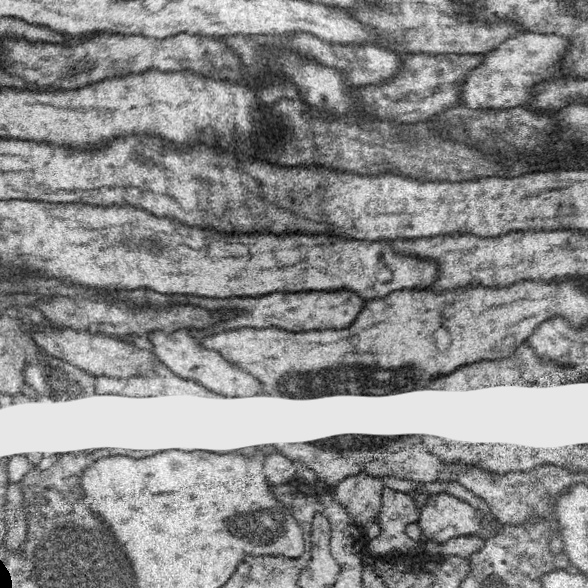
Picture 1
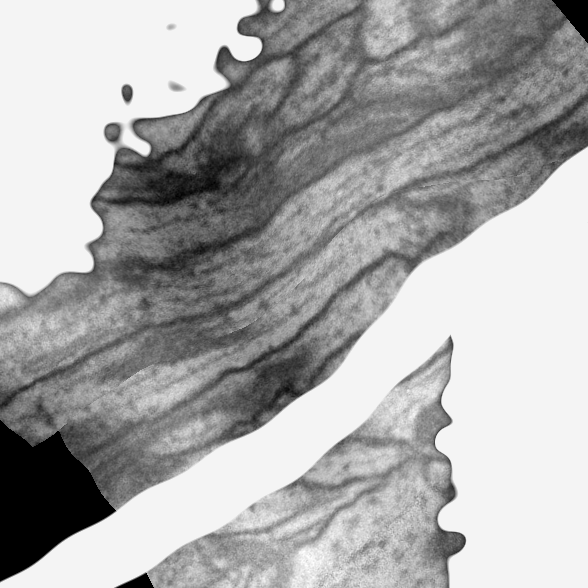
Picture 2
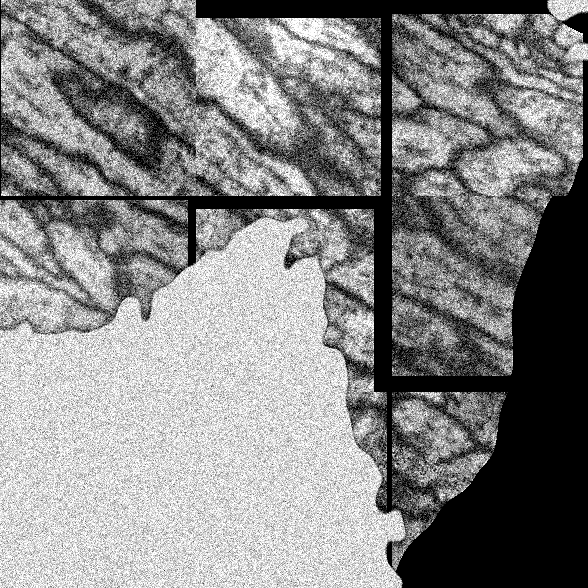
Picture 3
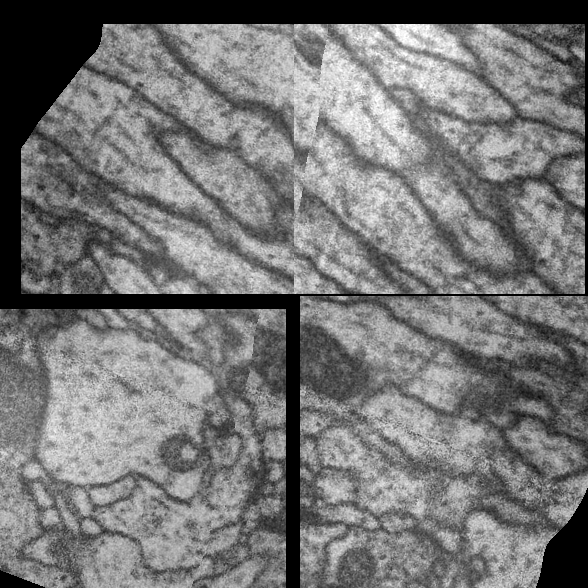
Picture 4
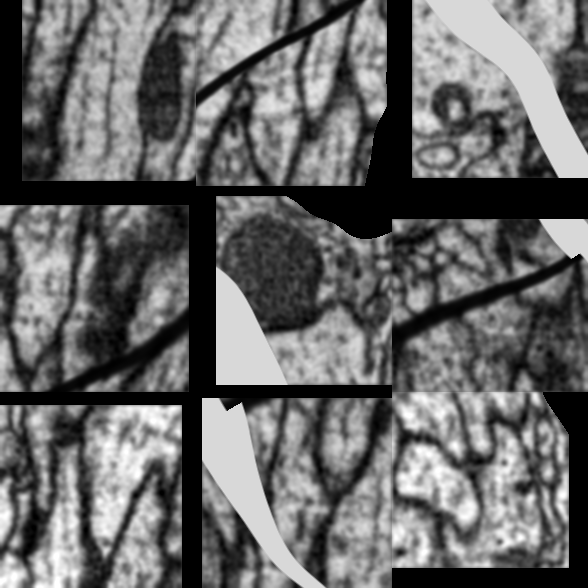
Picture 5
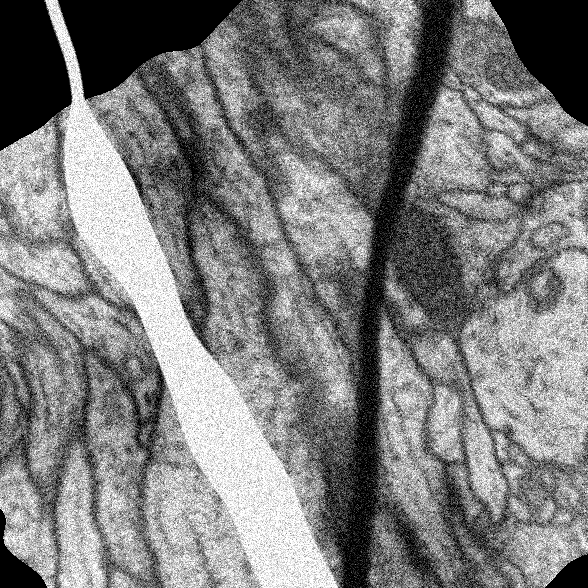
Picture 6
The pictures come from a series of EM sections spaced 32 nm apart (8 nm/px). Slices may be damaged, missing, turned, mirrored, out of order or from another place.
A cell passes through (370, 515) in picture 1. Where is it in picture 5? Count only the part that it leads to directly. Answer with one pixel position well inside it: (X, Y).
(465, 250)

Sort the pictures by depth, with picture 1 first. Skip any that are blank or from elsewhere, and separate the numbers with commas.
1, 2, 3, 4, 5, 6

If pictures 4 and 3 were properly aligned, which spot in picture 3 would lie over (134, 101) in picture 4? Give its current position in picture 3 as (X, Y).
(24, 36)

